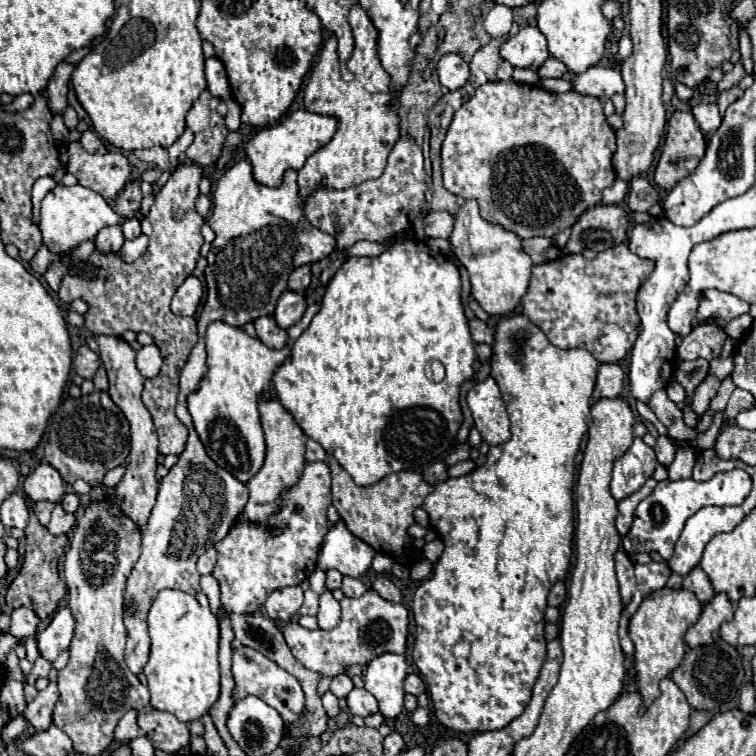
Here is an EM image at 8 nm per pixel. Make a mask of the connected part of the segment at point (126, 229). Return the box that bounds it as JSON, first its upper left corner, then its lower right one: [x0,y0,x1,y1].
[121,219,141,239]

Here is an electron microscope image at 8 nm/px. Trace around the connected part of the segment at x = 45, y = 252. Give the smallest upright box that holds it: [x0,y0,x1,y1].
[31,247,61,275]

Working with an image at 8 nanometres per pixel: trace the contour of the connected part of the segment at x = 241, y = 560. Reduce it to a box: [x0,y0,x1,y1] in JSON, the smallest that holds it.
[213,461,331,613]

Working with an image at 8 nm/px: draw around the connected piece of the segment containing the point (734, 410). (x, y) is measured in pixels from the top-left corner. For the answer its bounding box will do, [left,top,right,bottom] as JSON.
[725,387,755,419]

